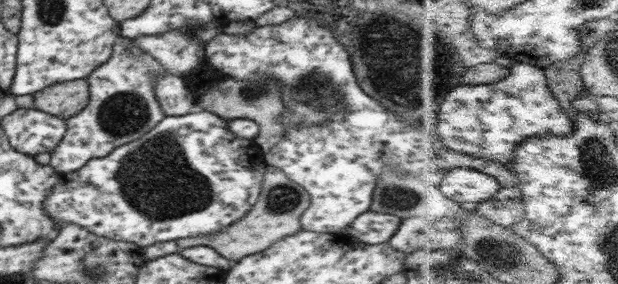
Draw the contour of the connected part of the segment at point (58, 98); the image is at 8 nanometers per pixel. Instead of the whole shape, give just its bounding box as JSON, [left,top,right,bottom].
[33,78,89,120]

